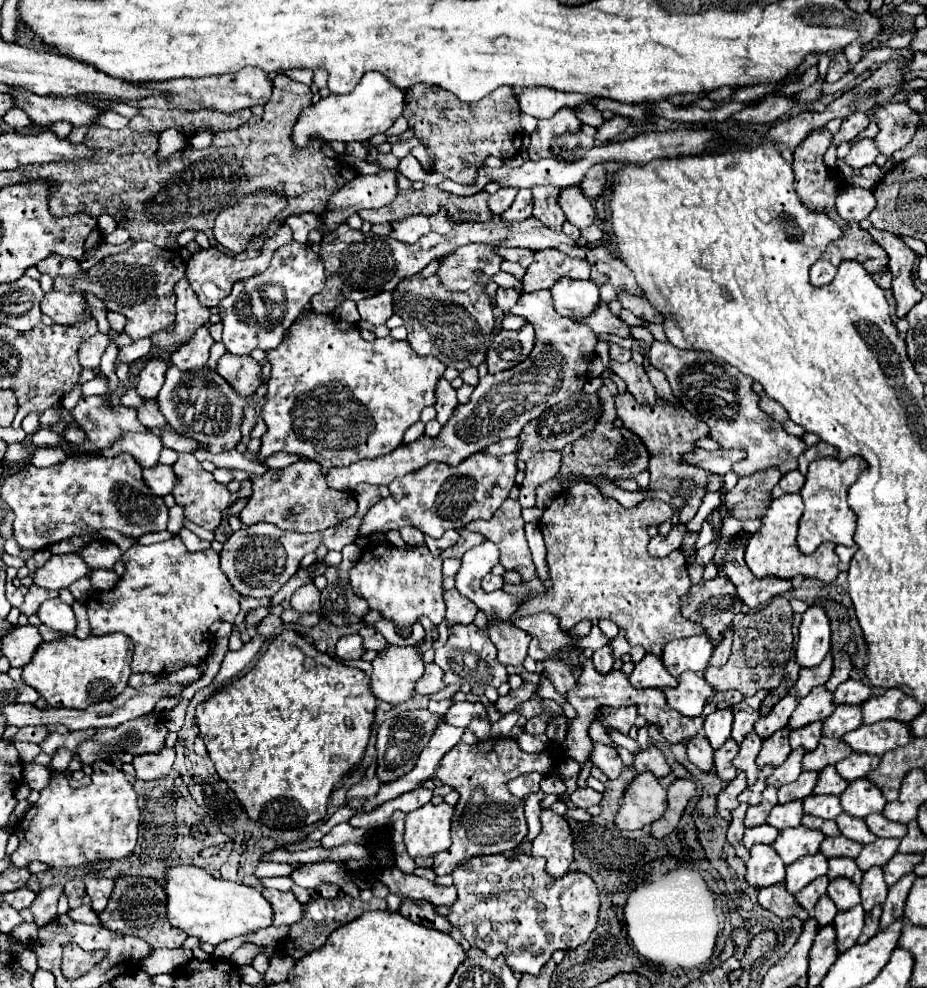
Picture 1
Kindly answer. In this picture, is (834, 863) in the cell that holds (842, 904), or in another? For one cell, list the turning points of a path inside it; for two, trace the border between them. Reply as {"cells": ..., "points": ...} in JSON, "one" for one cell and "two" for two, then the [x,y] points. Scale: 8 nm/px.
{"cells":"two","points":[[830,879],[845,877],[849,880],[852,880],[852,883],[859,885]]}

